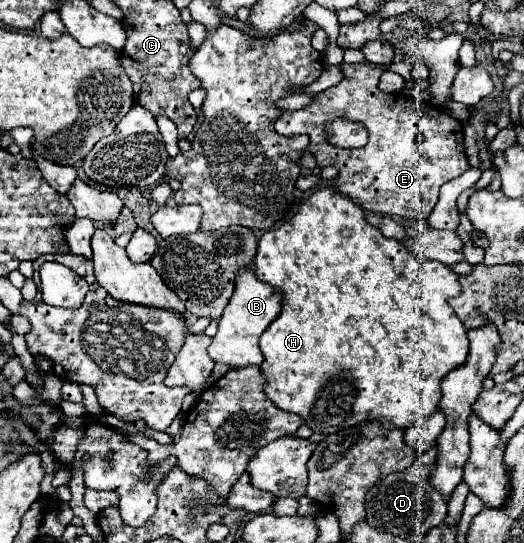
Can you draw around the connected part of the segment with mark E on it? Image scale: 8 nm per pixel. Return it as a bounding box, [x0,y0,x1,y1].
[274,63,470,219]

